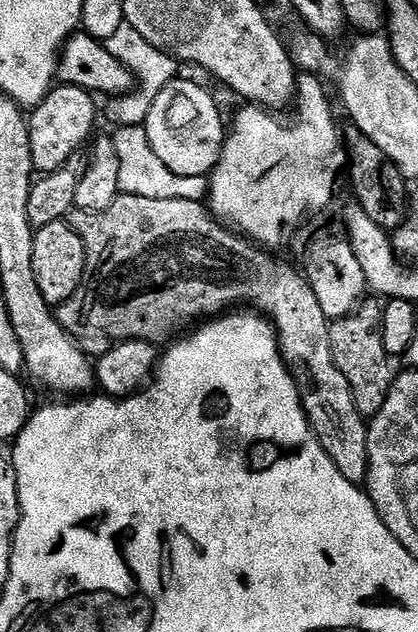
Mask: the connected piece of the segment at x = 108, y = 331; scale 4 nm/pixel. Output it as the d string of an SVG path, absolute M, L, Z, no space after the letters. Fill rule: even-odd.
M121 193L118 194L115 201L111 201L111 205L107 205L107 209L102 211L91 212L76 209L70 211L67 222L75 233L79 233L79 237L85 246L85 272L79 290L66 303L60 304L56 308L55 314L59 325L63 325L65 332L74 341L81 344L86 355L99 357L103 353L107 353L116 343L135 341L136 339L154 345L165 345L176 340L179 333L192 328L198 321L204 320L206 317L220 317L240 308L237 306L242 303L245 306L242 308L252 309L272 322L273 329L277 332L277 344L281 346L281 360L285 362L285 366L289 368L289 372L293 375L293 380L297 382L297 388L301 394L301 404L305 406L305 415L309 419L311 429L317 435L319 445L323 445L325 452L335 461L335 469L339 469L339 473L343 473L343 477L347 477L347 481L358 485L364 484L369 472L369 428L366 420L359 413L359 409L355 409L355 397L351 393L351 385L347 385L347 377L343 377L343 373L339 373L339 365L335 365L335 357L331 357L331 337L329 336L331 321L323 313L323 308L319 306L319 301L309 287L309 280L304 274L298 273L297 275L296 271L288 267L287 264L272 259L269 256L272 254L268 250L254 245L248 238L242 237L236 230L230 229L226 224L218 221L207 210L204 202L196 203L186 199L156 199L155 197L139 197L138 195Z

